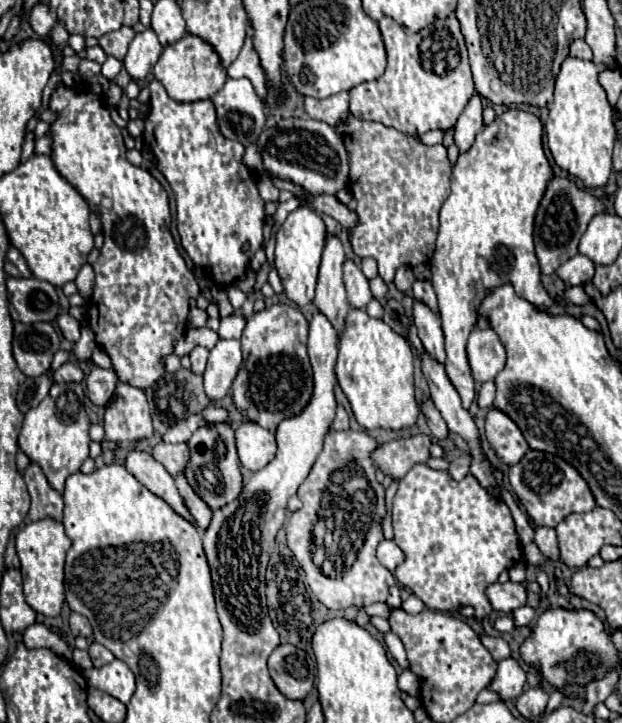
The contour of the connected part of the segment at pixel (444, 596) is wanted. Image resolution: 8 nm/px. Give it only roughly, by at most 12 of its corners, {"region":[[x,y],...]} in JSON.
{"region":[[416,464],[392,502],[394,576],[430,610],[492,612],[522,558],[472,474]]}

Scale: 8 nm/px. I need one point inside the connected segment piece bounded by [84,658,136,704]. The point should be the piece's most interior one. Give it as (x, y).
(116, 678)

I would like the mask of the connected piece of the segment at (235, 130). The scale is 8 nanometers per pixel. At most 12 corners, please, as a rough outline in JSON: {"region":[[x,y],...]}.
{"region":[[228,78],[212,98],[220,132],[248,146],[266,128],[248,78]]}

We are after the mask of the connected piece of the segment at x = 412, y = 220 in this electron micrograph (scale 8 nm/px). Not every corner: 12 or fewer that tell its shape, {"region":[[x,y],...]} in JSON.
{"region":[[380,122],[336,128],[352,248],[388,284],[434,252],[452,166]]}

